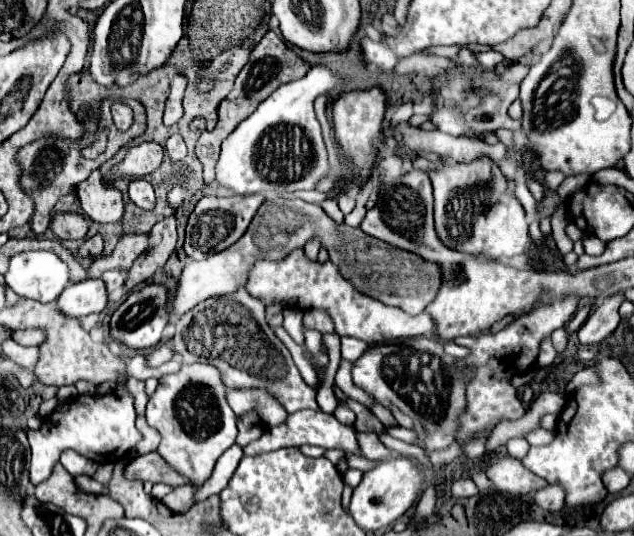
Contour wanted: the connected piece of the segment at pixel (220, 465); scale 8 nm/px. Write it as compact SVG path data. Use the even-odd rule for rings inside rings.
M233 445L231 449L227 449L225 455L217 461L211 479L193 495L193 503L205 501L209 495L221 493L221 491L227 487L229 479L233 477L235 469L237 469L237 465L239 465L239 461L241 461L241 457L243 457L243 449L241 449L239 445Z

